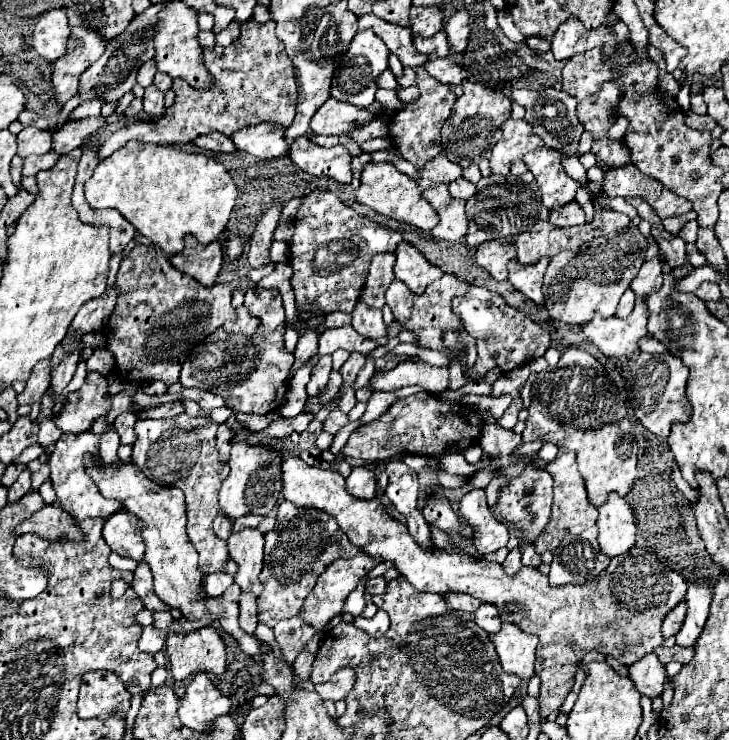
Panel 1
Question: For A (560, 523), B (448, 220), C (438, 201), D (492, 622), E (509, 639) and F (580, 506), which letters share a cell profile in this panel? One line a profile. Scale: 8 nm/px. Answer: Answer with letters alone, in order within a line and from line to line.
A F
B C
D
E

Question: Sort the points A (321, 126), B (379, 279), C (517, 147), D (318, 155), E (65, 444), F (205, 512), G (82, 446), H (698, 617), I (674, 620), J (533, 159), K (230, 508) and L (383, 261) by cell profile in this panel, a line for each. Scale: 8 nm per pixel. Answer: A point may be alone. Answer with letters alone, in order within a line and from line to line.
A
B L
C
D
E G
F
H
I
J
K

